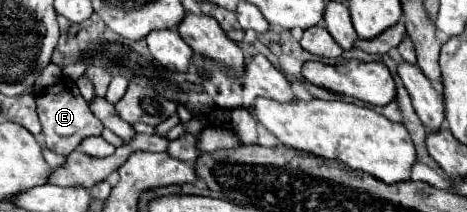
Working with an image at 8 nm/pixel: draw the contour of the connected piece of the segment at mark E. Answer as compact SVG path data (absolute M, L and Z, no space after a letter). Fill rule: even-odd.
M61 77L55 85L47 87L37 97L37 113L39 113L41 127L43 127L43 143L59 155L69 155L71 151L77 149L81 139L89 137L89 135L101 135L101 131L103 131L101 121L91 113L89 105L81 97L75 81L71 81L67 77Z

